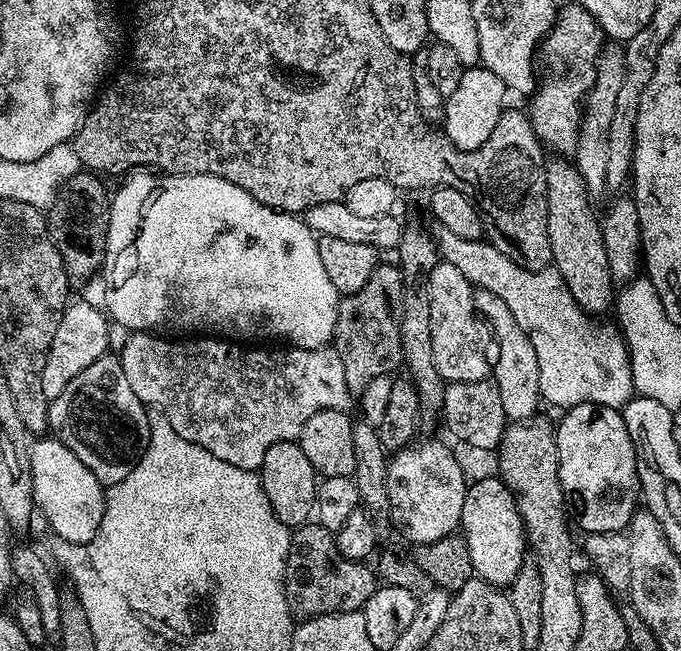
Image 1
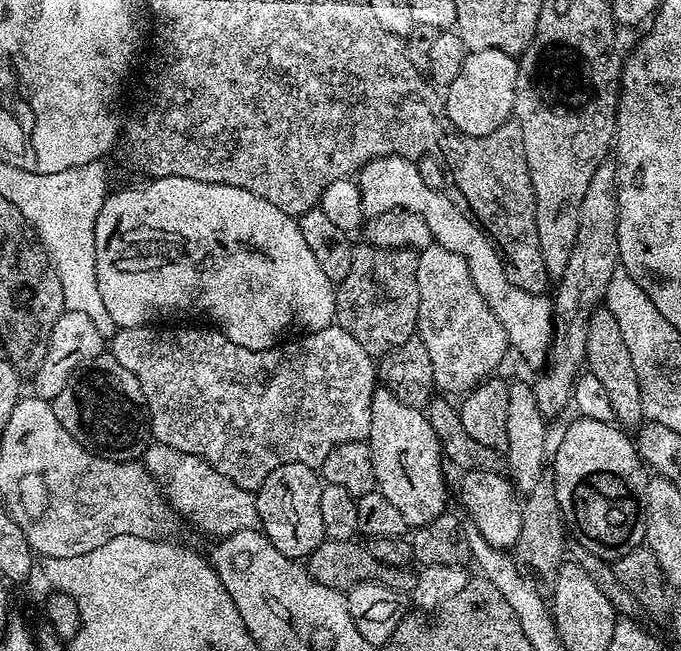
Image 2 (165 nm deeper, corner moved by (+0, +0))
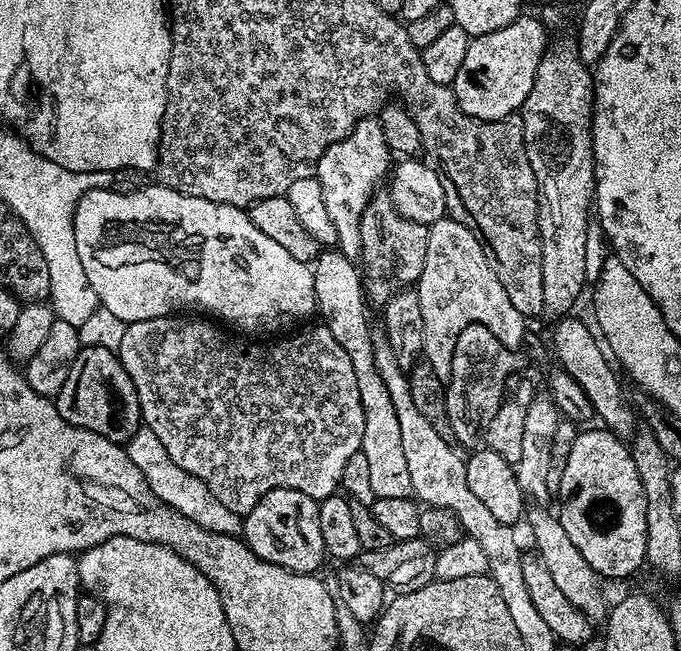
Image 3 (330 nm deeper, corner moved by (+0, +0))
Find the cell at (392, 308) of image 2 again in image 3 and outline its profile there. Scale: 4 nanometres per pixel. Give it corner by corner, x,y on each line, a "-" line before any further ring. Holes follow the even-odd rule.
380,190
373,194
366,210
362,210
360,219
359,263
362,265
362,279
367,295
371,299
373,296
377,305
383,306
401,288
413,287
420,279
427,241
427,224
402,218
387,191

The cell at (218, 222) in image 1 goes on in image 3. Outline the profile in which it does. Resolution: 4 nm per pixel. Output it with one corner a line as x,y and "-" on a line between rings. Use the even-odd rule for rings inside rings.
163,186
156,188
158,190
140,188
137,192
116,192
117,190
112,188
95,188
80,199
74,210
74,242
78,246
78,258
81,260
83,268
86,269
86,278
92,280
94,294
98,294
101,308
110,310
110,314
122,318
122,322
126,326
134,322
146,322
150,318
162,318
173,314
203,314
213,321
226,325
233,333
243,334
248,338
272,338
277,334
287,333
292,330
287,330
287,328
302,323
307,318
308,312
310,314
316,312
312,268
298,262
298,258
291,256
283,246
278,246
278,242
274,242
274,238
262,234
262,230
258,230
258,226
254,226
251,215
245,209
235,208
229,204
210,202
206,198
187,196
173,188

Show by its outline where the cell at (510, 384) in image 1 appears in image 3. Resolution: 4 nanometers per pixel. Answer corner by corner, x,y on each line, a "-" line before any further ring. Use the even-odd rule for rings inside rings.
542,506
527,513
526,524
532,527
532,536
536,539
534,544
535,551
539,552
542,562
546,562
546,570
550,570
550,578
554,578
554,583
558,586
558,590
562,590
562,594
566,594
566,598
570,598
570,602
574,602
574,606
578,606
582,610
582,614
586,614
588,619
593,622
603,621
606,616
606,604
604,608
604,592
600,589
602,584
601,577
597,576
595,568
590,566
590,562
586,558
582,558
582,550
578,550
578,546
574,546
574,542
570,542
569,536
566,534
563,523
559,519
556,520
552,516
548,516

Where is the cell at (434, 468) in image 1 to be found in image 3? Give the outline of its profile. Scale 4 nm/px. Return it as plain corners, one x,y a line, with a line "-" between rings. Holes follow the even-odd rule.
324,250
316,257
312,268
314,278
314,294
316,295
316,312
321,316
323,327
334,334
338,346
350,354
350,363
354,365
354,378
358,378
358,398
362,398
362,414
364,429
360,451
366,454
366,462
370,469
370,486
374,494
382,498
406,498
412,496
410,486
410,469
406,466
406,454
402,451
402,430
398,427
398,414
394,414
394,402
390,402
390,390
386,390
386,382
382,382
382,374
378,374
378,366
374,362
374,335
368,329
368,312
364,309
366,289
361,269
357,261
346,258
339,250

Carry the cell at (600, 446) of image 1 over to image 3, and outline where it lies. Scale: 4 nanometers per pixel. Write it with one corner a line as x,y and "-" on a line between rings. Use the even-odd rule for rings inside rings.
599,430
600,432
577,431
574,438
574,450
570,450
570,458
566,458
566,470
564,471
564,483
562,485
562,497
564,496
564,516
562,523
570,542
582,550
582,558
590,562
590,566
595,568
597,576
607,578
607,576
632,576
636,568
645,567
646,557
644,555
644,491
642,482
636,478
636,467
634,458
630,455
630,448
621,437
612,430

